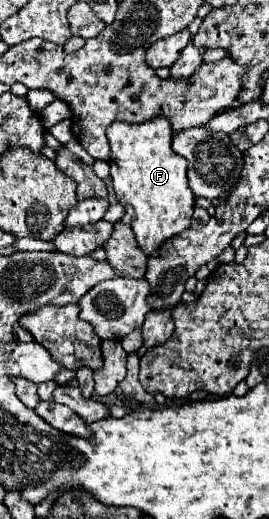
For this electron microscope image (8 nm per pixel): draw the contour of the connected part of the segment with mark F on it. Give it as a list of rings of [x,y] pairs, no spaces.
[[[156,117],[140,125],[116,121],[108,127],[106,135],[112,149],[112,185],[120,205],[124,207],[122,223],[132,227],[134,237],[146,255],[158,253],[164,241],[190,227],[194,213],[194,195],[186,179],[186,161],[170,147],[170,121],[164,117]]]

